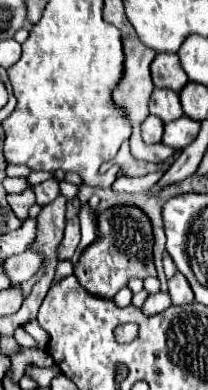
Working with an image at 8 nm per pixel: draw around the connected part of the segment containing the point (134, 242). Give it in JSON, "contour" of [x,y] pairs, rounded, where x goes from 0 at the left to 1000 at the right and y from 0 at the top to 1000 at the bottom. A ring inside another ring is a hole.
{"contour":[[[563,523],[466,549],[476,605],[389,646],[351,703],[389,718],[389,733],[457,759],[543,764],[563,744],[611,733],[630,713],[697,718],[707,708],[755,708],[736,677],[736,626],[745,605],[726,590],[726,564],[678,544],[668,528]]]}

